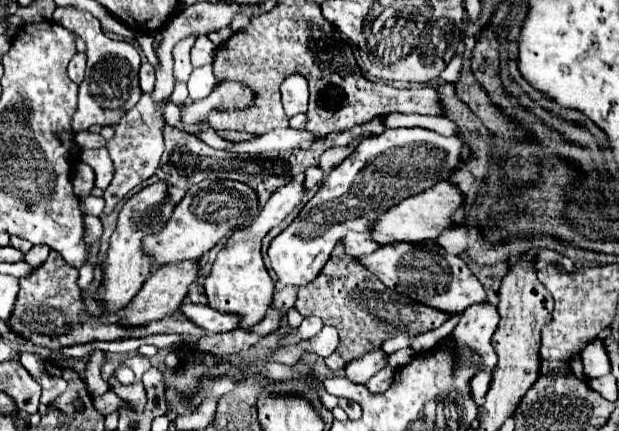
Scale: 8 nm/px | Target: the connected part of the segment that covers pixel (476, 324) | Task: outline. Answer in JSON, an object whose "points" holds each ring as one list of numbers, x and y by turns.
{"points":[[476,303,470,305,464,313,456,329,452,331,450,339,454,343,470,343,472,349,478,349,482,355,482,365,492,369,496,365,496,355,490,345,490,339,500,323,500,313,496,303]]}

